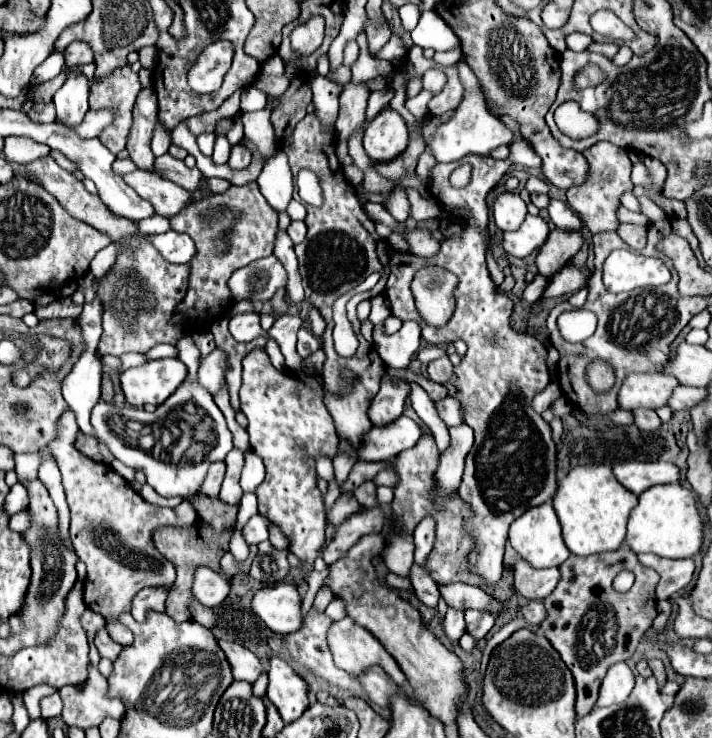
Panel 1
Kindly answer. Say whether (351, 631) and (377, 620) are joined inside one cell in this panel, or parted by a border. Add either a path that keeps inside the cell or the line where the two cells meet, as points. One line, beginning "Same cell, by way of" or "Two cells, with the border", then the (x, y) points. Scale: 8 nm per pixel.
Two cells, with the border (348, 617), (355, 620), (357, 624), (367, 628), (373, 636), (379, 639), (385, 650), (395, 658), (401, 670), (405, 673), (407, 686)

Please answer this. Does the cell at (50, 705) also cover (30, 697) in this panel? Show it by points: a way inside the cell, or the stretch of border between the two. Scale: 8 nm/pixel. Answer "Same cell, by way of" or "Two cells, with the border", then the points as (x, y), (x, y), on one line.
Two cells, with the border (41, 717), (40, 701), (44, 697), (54, 694), (56, 691)

